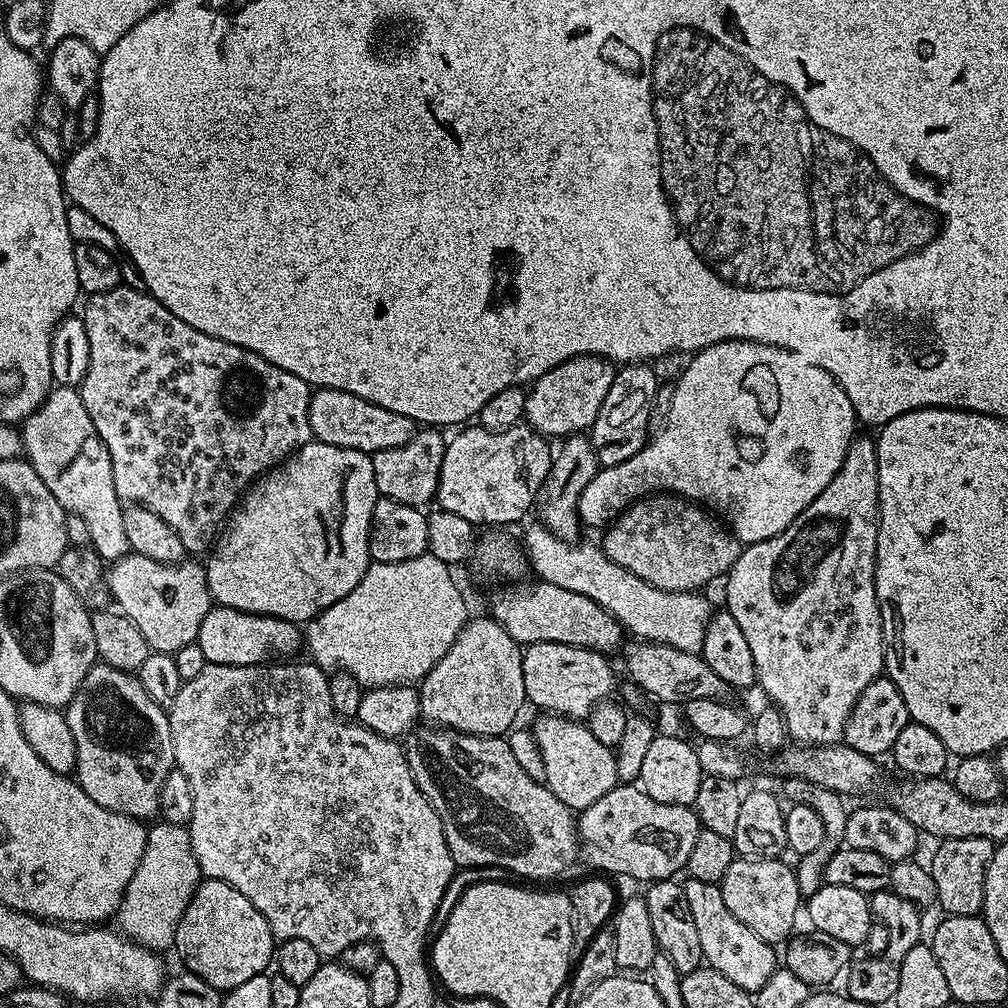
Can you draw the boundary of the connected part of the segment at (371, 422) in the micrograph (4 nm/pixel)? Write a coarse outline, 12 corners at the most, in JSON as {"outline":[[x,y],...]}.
{"outline":[[316,388],[315,439],[369,454],[402,446],[416,421],[346,390]]}

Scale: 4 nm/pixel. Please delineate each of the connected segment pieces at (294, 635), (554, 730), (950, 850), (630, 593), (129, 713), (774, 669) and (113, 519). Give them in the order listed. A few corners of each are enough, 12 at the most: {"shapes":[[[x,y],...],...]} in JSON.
{"shapes":[[[215,605],[196,635],[210,664],[293,657],[295,621]],[[540,714],[543,783],[573,813],[618,783],[587,723]],[[941,840],[930,871],[950,916],[984,911],[993,841]],[[537,526],[526,552],[560,564],[625,633],[703,653],[714,615],[699,591],[656,589],[600,546]],[[97,662],[66,715],[74,779],[141,822],[176,762],[167,711]],[[876,441],[727,572],[758,688],[841,743],[882,674]],[[79,391],[23,421],[24,456],[104,562],[129,555],[110,454]]]}

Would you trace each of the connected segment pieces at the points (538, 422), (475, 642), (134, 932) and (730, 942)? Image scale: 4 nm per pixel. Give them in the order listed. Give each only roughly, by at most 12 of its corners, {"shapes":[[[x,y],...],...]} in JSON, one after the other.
{"shapes":[[[575,356],[527,389],[524,420],[545,438],[587,433],[617,371]],[[469,619],[419,681],[421,717],[504,736],[526,704],[522,645]],[[184,826],[148,828],[115,919],[171,949],[198,883]],[[683,881],[707,967],[755,994],[777,949],[730,914],[719,884]]]}

